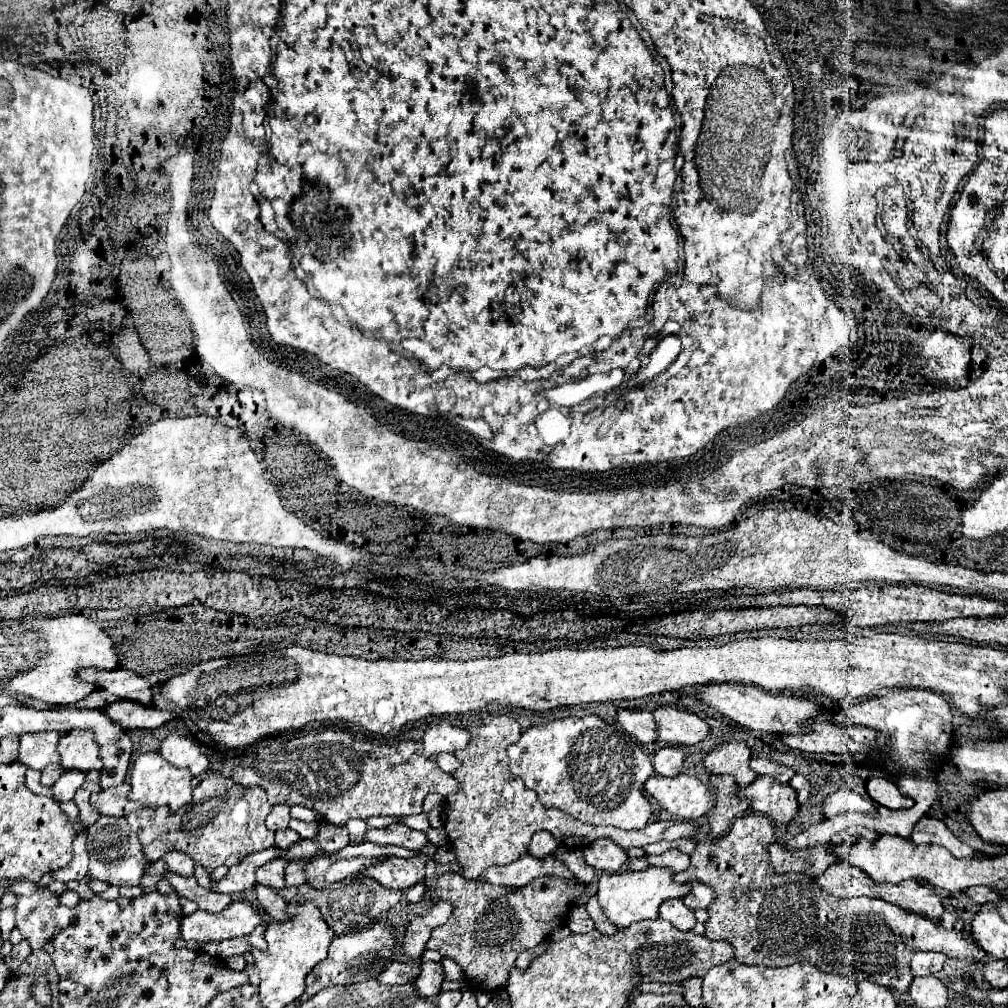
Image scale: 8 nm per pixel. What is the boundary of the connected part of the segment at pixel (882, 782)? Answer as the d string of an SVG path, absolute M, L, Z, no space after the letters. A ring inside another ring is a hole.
M871 777L871 779L867 779L865 787L867 787L869 797L875 803L885 805L889 809L907 809L907 807L913 805L913 801L909 797L901 795L899 787L885 777Z

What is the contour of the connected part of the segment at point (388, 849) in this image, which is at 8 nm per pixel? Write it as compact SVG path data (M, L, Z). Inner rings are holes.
M364 842L359 845L348 845L339 851L339 853L335 853L335 859L345 859L358 856L379 857L383 855L407 859L416 856L417 853L394 845L380 846L371 842Z

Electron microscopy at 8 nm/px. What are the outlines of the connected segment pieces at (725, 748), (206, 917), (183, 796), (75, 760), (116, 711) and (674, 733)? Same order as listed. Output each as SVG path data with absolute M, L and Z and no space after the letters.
M725 741L707 753L705 767L707 773L713 775L733 775L739 787L747 787L757 779L757 773L751 771L749 767L749 759L751 759L751 751L743 741L741 743Z
M231 901L219 913L195 911L183 917L181 937L185 941L225 941L249 935L257 925L263 925L259 909L249 901Z
M149 751L149 753L141 753L137 757L137 761L133 763L131 769L131 801L139 801L145 807L161 807L161 805L169 805L171 811L177 811L179 807L183 807L185 803L189 803L193 799L193 775L187 769L177 769L171 763L167 763L167 759L163 759L159 753Z
M75 729L69 731L59 741L59 755L63 769L77 769L77 771L101 771L103 763L99 759L99 745L95 743L93 731Z
M123 699L123 701L115 701L111 705L107 705L103 709L113 721L121 723L125 729L131 727L149 727L155 729L159 725L163 725L165 721L171 721L173 717L177 717L175 711L167 711L167 709L155 709L155 707L145 707L141 703Z
M673 705L657 707L653 719L657 723L657 741L663 745L695 745L709 735L703 719Z

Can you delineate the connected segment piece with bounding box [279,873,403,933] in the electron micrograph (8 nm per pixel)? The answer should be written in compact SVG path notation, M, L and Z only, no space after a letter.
M363 873L341 879L341 881L335 881L335 883L327 885L325 889L315 889L315 887L309 887L309 883L303 883L299 887L287 887L287 889L283 889L279 893L283 895L285 901L297 899L299 903L305 903L305 901L315 903L321 909L323 919L329 923L329 927L333 931L339 931L339 933L357 933L357 931L369 927L369 923L375 921L383 911L395 907L399 903L401 895L403 895L399 891L385 889L375 879L371 879L371 877L363 875Z

